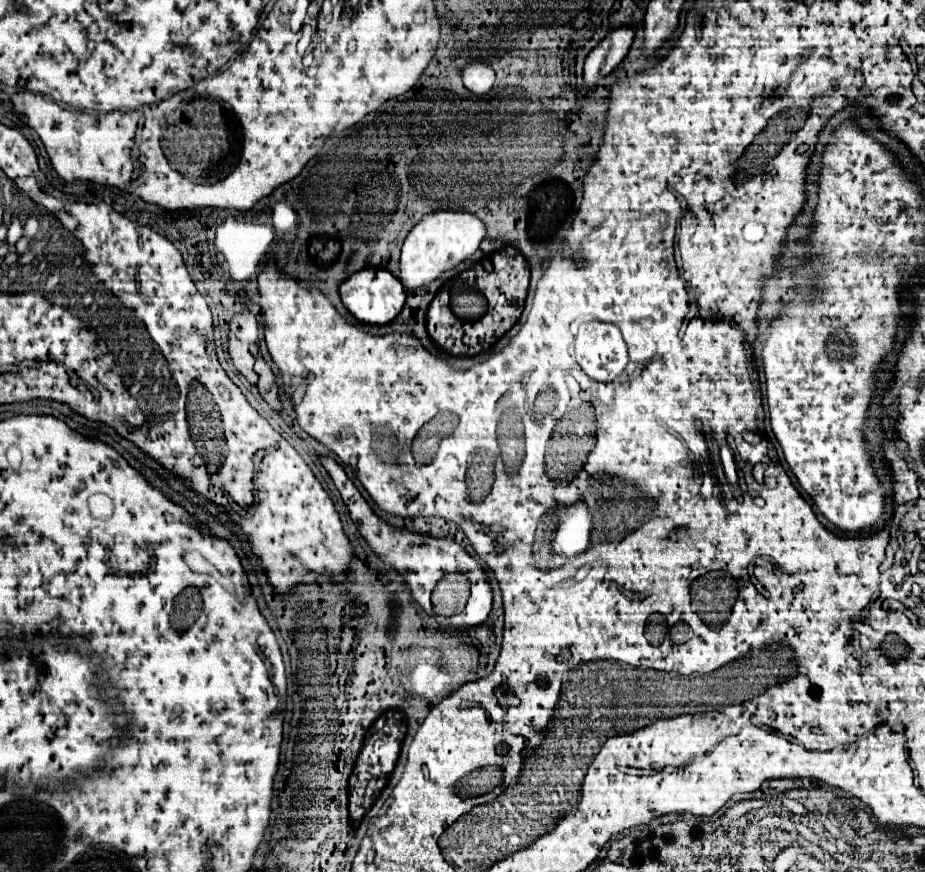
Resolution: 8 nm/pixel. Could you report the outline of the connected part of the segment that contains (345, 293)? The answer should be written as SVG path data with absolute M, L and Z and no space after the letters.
M366 269L366 271L358 271L358 275L350 275L350 279L342 283L340 297L344 307L354 315L354 319L368 325L388 325L402 311L406 301L406 291L402 291L402 283L398 283L398 279L388 271Z

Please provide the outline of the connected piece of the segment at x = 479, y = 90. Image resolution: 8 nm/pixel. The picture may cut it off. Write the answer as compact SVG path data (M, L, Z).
M472 63L466 65L462 71L462 79L466 89L470 89L476 95L486 95L494 87L494 69L486 63Z

